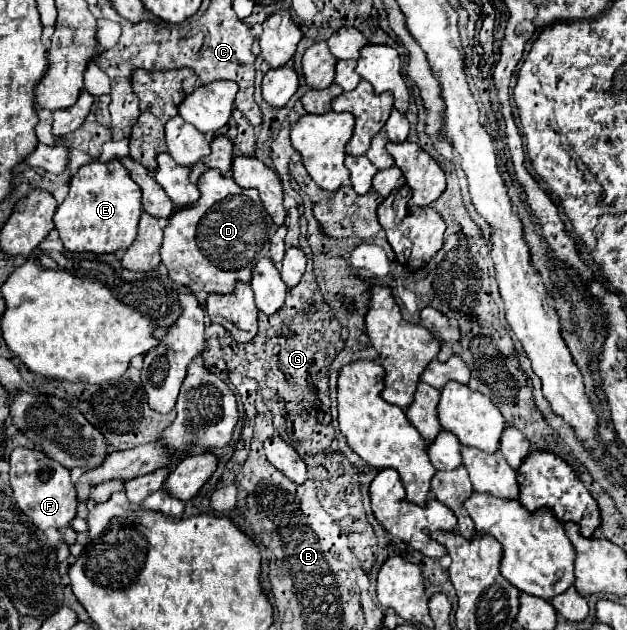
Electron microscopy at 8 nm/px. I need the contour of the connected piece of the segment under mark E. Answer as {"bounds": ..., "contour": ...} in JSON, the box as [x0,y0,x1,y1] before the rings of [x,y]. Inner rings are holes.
{"bounds":[54,159,142,253],"contour":[[[112,159],[110,163],[92,161],[82,165],[70,179],[70,193],[58,205],[54,225],[68,251],[116,253],[126,251],[138,233],[138,219],[142,215],[140,187],[132,181],[126,167]]]}

